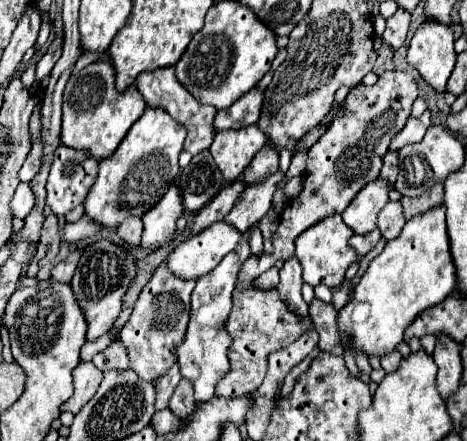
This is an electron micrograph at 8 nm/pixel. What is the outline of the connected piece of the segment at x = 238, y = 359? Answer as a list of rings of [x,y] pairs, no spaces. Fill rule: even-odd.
[[[247,289],[233,293],[233,307],[227,319],[227,331],[231,335],[231,345],[227,349],[229,371],[223,375],[219,385],[215,387],[217,397],[241,397],[245,393],[253,393],[267,373],[267,357],[273,351],[279,351],[293,341],[297,341],[307,329],[311,329],[311,319],[299,319],[295,313],[287,309],[281,301],[277,289],[261,291]]]

